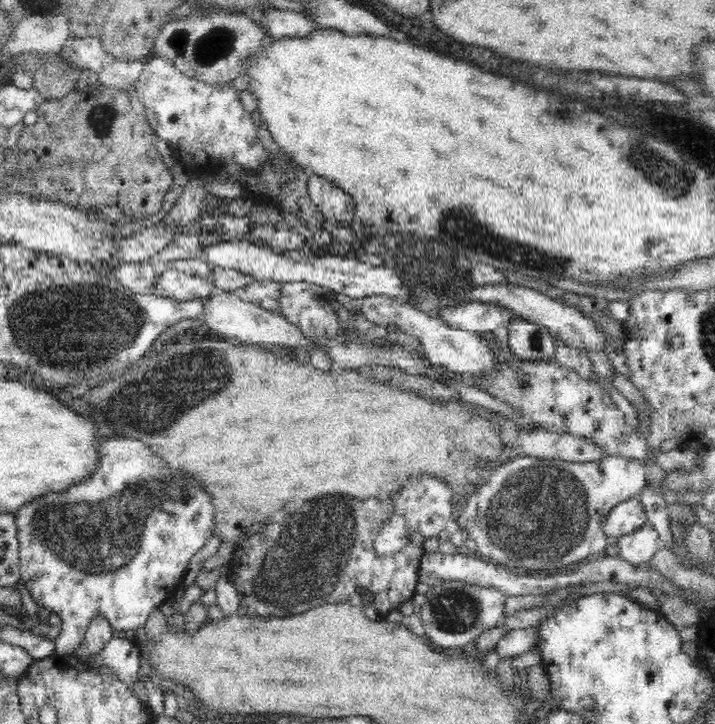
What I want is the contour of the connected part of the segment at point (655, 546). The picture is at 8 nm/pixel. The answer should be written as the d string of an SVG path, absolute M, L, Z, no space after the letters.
M648 523L635 532L620 537L618 546L619 555L622 559L641 567L664 545L662 545L662 540L652 524Z

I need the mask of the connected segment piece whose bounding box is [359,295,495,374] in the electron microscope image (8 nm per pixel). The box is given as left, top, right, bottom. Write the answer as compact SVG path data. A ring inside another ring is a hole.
M367 296L359 300L359 303L365 320L386 328L395 326L400 332L413 336L423 347L425 360L429 360L434 366L443 366L449 371L465 374L478 374L495 367L495 357L476 332L448 327L440 317L431 317L416 308L416 305L403 303L391 296Z

